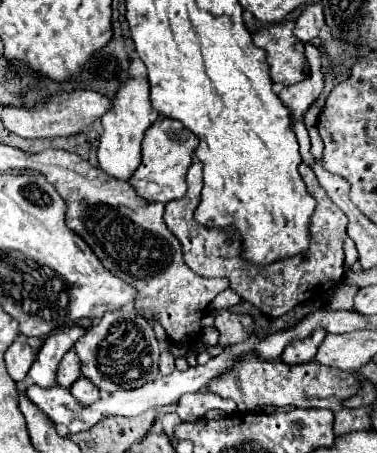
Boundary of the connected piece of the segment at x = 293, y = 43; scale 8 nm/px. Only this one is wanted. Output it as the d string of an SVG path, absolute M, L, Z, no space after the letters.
M287 20L253 32L255 46L265 50L271 80L281 82L283 86L291 86L295 82L305 80L303 44L295 38L293 26L295 22Z

